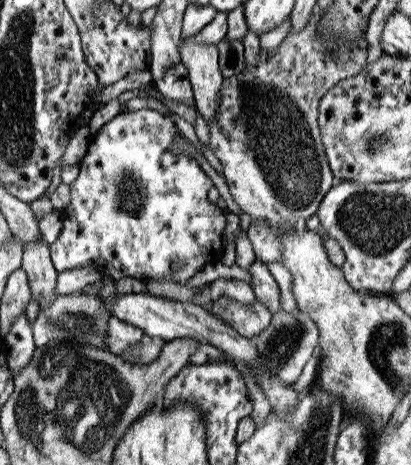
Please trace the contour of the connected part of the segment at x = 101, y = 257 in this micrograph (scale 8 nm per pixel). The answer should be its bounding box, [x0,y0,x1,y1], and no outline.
[50,107,224,284]

